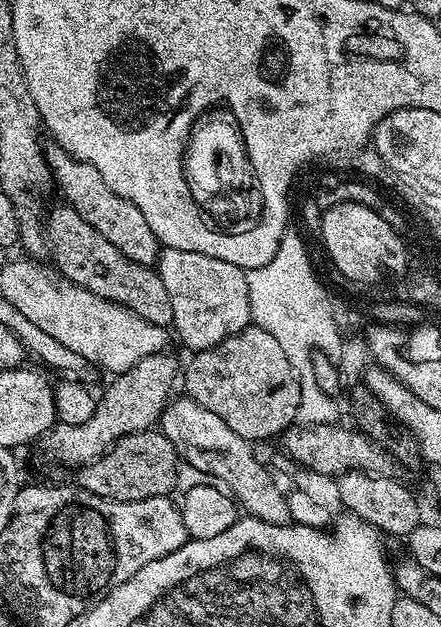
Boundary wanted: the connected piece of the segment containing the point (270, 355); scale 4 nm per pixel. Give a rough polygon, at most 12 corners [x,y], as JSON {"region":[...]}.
{"region":[[252,323],[185,365],[186,396],[252,443],[296,424],[299,374]]}

